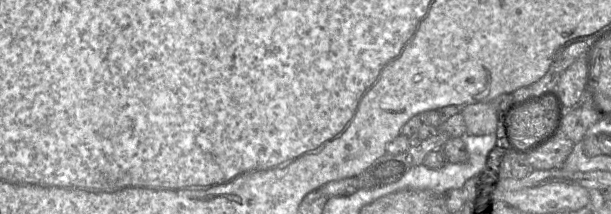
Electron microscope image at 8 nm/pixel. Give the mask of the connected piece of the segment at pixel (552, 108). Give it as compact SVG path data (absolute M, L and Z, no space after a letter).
M553 97L532 102L514 110L507 121L508 134L521 151L548 140L557 130L560 108Z

